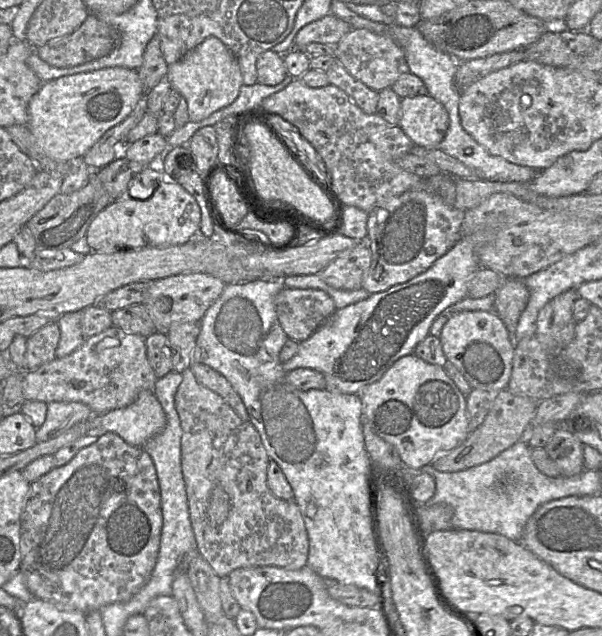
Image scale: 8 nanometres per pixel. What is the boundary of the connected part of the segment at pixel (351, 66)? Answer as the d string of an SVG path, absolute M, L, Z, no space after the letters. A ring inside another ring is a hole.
M351 29L339 40L336 46L336 61L355 79L377 92L391 87L402 74L409 73L402 48L391 38L367 29Z

